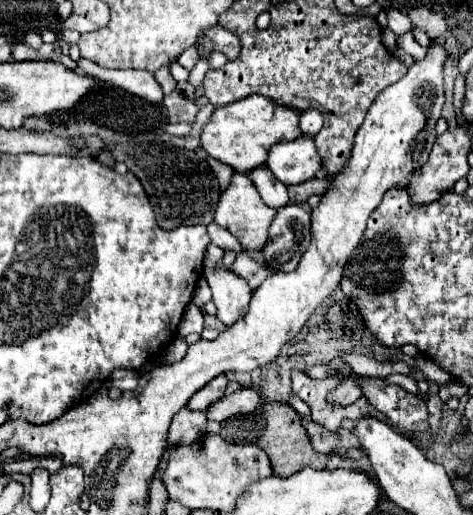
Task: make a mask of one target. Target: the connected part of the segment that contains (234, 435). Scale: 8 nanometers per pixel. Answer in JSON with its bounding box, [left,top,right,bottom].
[220,402,336,476]

